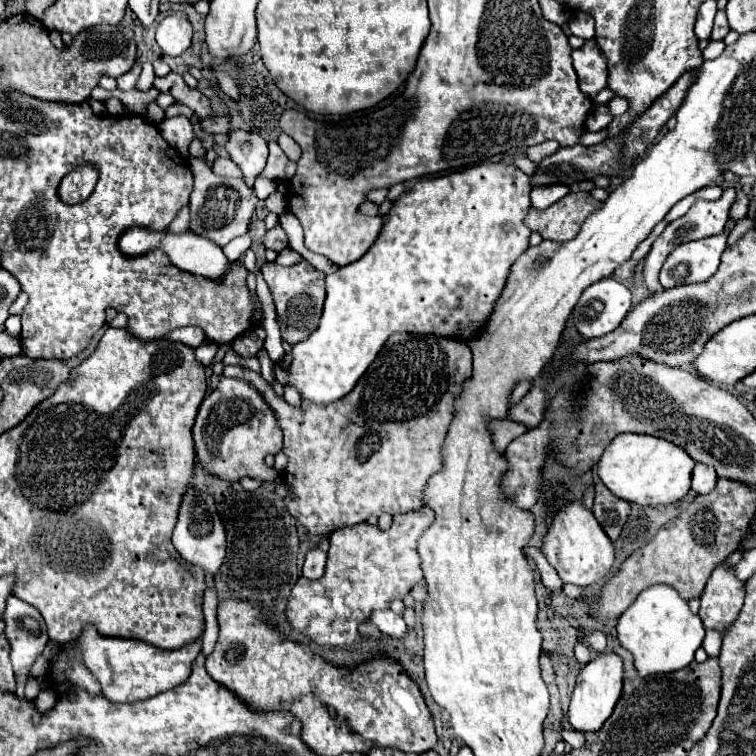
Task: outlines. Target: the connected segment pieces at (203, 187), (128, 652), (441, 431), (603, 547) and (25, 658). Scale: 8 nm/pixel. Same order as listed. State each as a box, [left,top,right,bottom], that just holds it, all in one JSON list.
[[188,156,258,246],[76,626,202,702],[224,334,472,534],[542,500,616,588],[4,596,48,699]]

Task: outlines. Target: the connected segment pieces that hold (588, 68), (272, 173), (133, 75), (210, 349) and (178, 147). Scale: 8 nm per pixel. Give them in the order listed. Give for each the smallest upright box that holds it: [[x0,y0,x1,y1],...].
[[572,40,606,98],[262,142,296,180],[118,64,142,90],[194,342,218,366],[160,116,194,158]]

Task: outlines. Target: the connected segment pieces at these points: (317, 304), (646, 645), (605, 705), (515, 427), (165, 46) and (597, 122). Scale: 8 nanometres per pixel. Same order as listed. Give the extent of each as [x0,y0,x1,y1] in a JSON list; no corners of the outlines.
[[262,262,326,344],[618,584,704,674],[568,652,624,730],[488,418,526,452],[156,14,192,56],[586,106,612,132]]

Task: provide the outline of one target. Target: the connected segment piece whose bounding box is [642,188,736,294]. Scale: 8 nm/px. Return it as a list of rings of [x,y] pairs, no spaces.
[[[728,188],[718,200],[714,200],[714,202],[706,202],[706,200],[696,202],[682,218],[678,218],[678,220],[674,220],[674,222],[670,222],[666,226],[666,230],[654,242],[650,254],[644,258],[644,272],[642,272],[642,276],[644,276],[644,284],[646,284],[646,288],[648,288],[650,294],[658,294],[658,292],[664,290],[662,284],[658,282],[658,272],[660,272],[662,264],[666,262],[666,258],[670,256],[670,252],[674,248],[678,248],[680,244],[686,244],[690,240],[698,240],[698,238],[708,238],[708,236],[720,234],[724,230],[724,224],[728,220],[728,214],[730,214],[730,208],[734,204],[734,198],[736,198],[736,190],[734,188]]]

